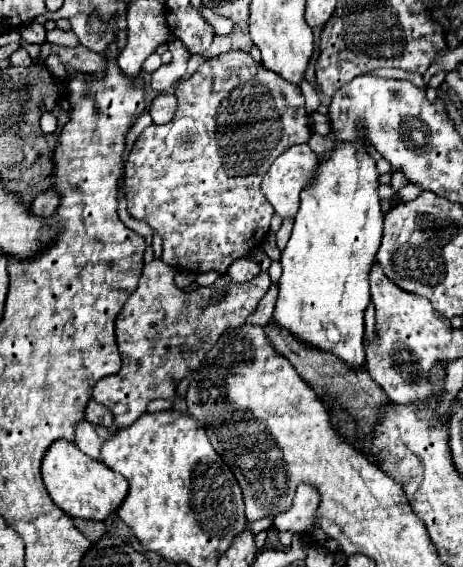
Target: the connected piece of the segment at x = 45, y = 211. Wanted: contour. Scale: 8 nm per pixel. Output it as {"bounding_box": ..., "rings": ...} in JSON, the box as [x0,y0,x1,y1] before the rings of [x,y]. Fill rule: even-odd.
{"bounding_box":[29,191,59,219],"rings":[[[45,191],[45,193],[41,193],[41,199],[33,199],[29,203],[31,213],[37,217],[43,217],[43,219],[47,219],[55,211],[57,205],[59,205],[59,199],[57,199],[55,191]]]}

